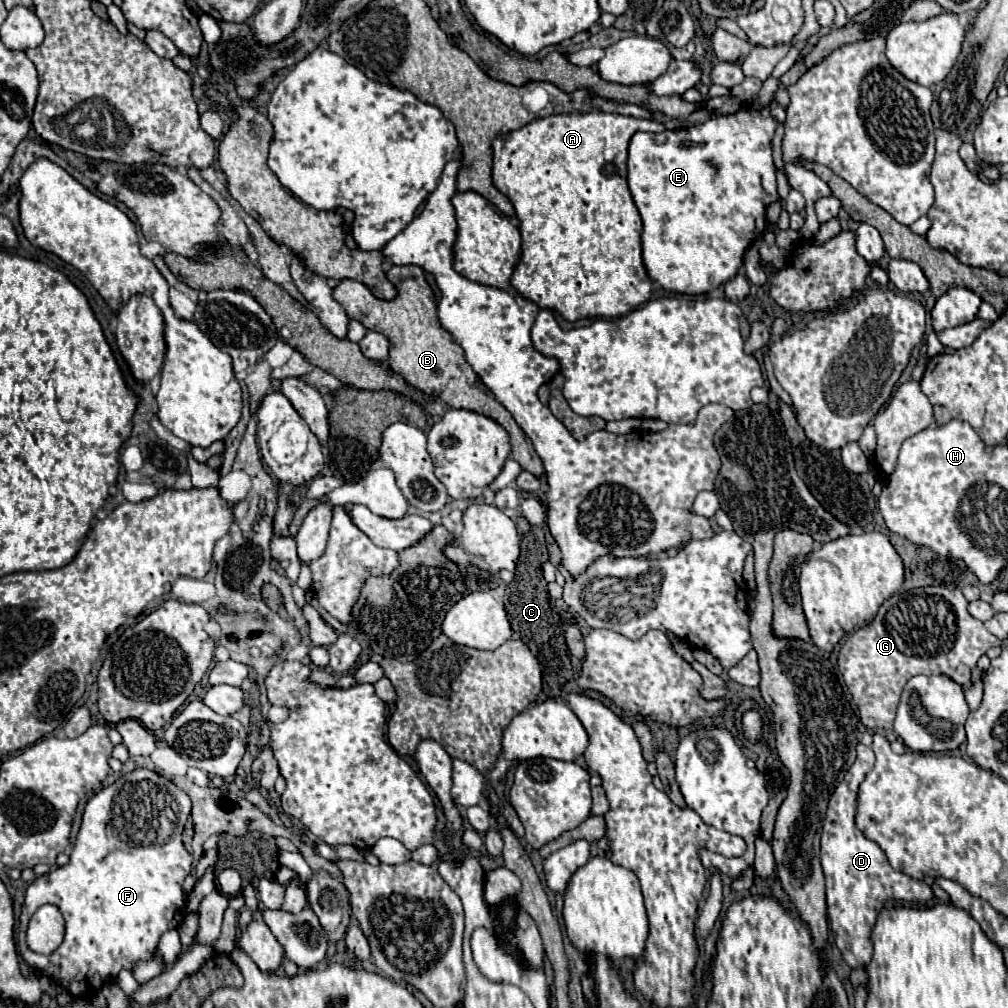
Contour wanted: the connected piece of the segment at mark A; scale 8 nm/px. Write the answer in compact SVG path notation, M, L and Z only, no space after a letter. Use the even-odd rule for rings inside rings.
M700 108L692 112L686 120L668 120L664 124L658 124L654 120L642 120L642 118L632 118L632 116L620 116L620 114L606 114L606 112L572 112L572 114L562 114L562 116L546 116L546 118L536 118L530 124L526 124L520 130L502 134L494 140L494 164L492 164L492 178L494 186L506 194L514 206L516 218L520 220L520 236L522 236L522 256L518 264L514 266L510 284L516 290L518 296L524 300L530 300L538 304L538 308L546 308L552 312L558 312L564 320L578 320L578 318L616 318L632 312L640 304L644 304L650 294L652 294L652 280L646 274L646 268L642 264L642 248L640 248L640 234L642 234L642 220L638 214L638 208L630 196L628 182L626 182L626 156L628 156L628 140L632 138L634 132L644 130L644 132L662 132L662 130L676 130L676 128L686 128L692 124L700 124L710 118L710 112L706 108Z

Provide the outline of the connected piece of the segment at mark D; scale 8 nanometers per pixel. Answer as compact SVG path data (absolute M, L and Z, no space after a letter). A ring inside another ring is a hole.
M856 746L856 762L844 776L844 780L834 790L826 818L822 822L822 848L820 862L826 876L826 896L828 896L828 920L836 940L838 950L850 968L864 968L872 958L872 940L870 932L876 922L878 912L882 910L882 902L886 900L906 900L906 902L928 902L932 898L932 890L926 882L914 880L904 872L894 870L888 864L882 848L868 840L856 828L856 798L858 786L866 778L866 774L874 768L874 752L870 746Z

